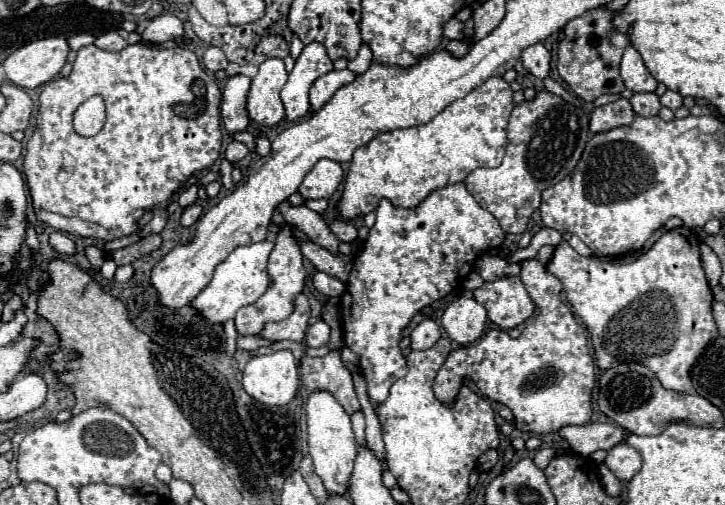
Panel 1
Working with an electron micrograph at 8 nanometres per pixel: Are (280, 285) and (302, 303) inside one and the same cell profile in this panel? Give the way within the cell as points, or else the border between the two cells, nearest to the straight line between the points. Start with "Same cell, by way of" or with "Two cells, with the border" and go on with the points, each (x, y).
Two cells, with the border (261, 335), (265, 324), (281, 322), (281, 320), (285, 320), (294, 312), (295, 300), (303, 292)

